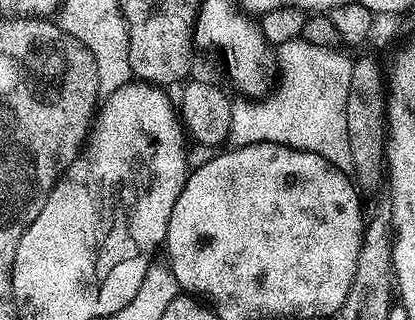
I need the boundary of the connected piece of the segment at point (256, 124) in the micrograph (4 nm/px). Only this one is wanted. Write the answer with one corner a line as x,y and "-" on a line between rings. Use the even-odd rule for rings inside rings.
301,39
277,46
276,88
263,99
234,105
229,144
239,149
252,143
280,143
320,155
341,173
353,174
352,146
348,143
348,83
352,83
354,61
344,54

